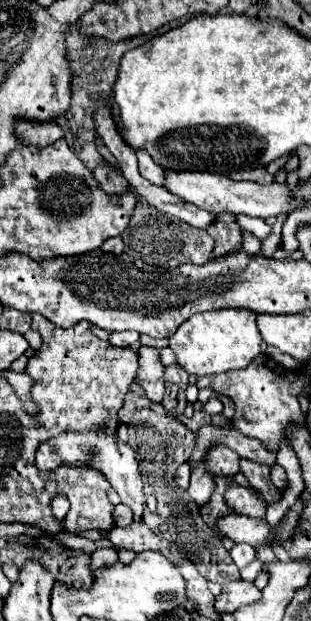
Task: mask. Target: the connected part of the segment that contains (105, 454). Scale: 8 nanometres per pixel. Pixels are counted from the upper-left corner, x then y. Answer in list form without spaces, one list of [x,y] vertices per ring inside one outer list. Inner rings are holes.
[[[66,431],[54,439],[44,441],[38,451],[36,451],[36,467],[42,471],[54,471],[60,465],[76,467],[76,465],[88,465],[104,473],[106,481],[114,487],[114,491],[120,495],[122,503],[128,505],[134,513],[134,521],[142,521],[142,511],[144,511],[144,493],[142,493],[142,475],[138,469],[138,459],[134,449],[128,443],[122,443],[116,435],[108,433],[96,433],[96,431],[86,431],[86,433],[76,433],[76,431]]]

